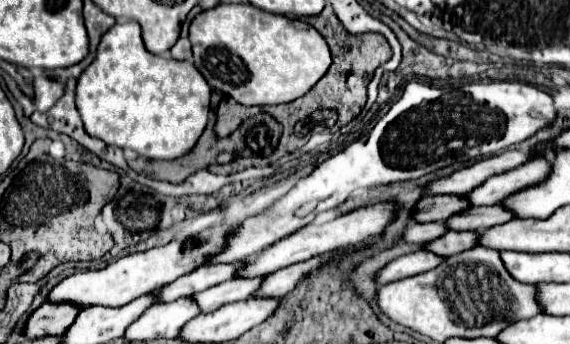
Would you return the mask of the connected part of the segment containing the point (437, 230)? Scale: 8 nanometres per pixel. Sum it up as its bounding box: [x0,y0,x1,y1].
[403,223,447,243]

